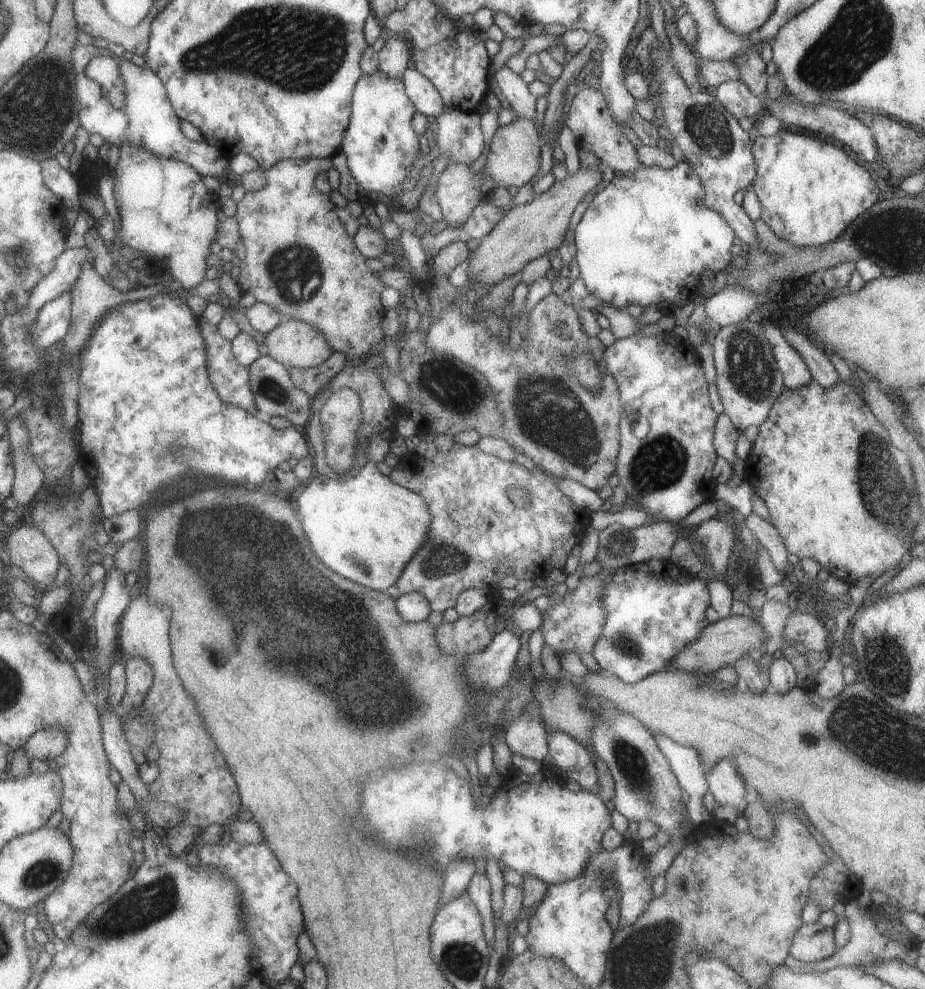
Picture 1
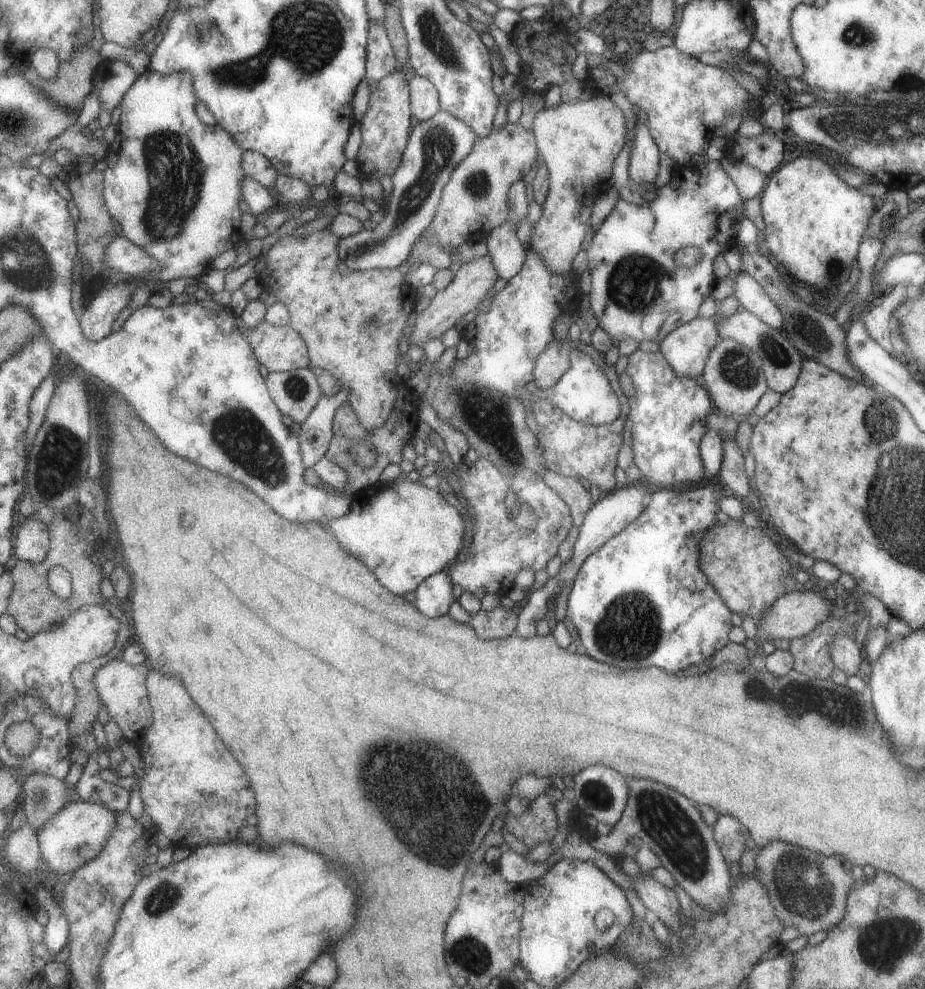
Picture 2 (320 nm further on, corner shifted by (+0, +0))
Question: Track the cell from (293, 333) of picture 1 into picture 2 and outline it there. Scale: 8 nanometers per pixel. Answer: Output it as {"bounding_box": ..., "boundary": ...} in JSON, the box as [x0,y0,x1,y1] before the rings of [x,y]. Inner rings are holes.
{"bounding_box":[246,322,311,372],"boundary":[[[263,322],[261,326],[247,328],[246,338],[258,356],[260,364],[269,372],[293,371],[299,368],[311,367],[310,351],[305,338],[291,326],[273,326],[269,322]]]}

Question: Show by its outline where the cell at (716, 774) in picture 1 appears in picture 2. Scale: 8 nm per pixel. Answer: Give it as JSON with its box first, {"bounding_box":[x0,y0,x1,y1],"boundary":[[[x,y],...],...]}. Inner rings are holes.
{"bounding_box":[712,813,746,872],"boundary":[[[720,813],[712,827],[713,839],[732,872],[737,870],[739,856],[746,848],[741,828],[741,824],[735,818]]]}

